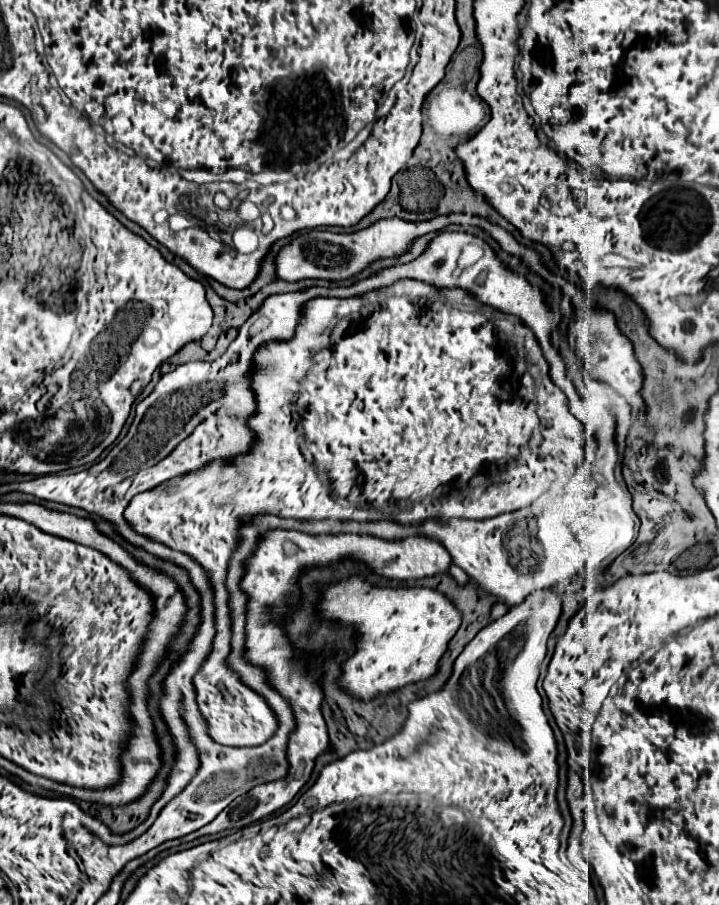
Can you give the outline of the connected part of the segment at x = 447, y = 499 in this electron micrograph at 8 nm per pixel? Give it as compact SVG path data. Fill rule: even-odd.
M397 281L397 283L395 283L395 285L391 285L391 287L387 287L387 289L379 289L379 291L371 291L371 293L367 293L367 295L361 295L361 297L351 297L351 299L329 299L329 297L317 297L317 299L313 299L313 301L309 301L309 303L307 303L307 307L305 307L305 311L303 311L303 321L301 321L301 323L299 323L299 327L297 327L297 333L295 333L295 337L293 337L293 339L291 339L291 341L277 341L277 343L273 343L273 345L265 345L265 347L261 347L261 349L259 349L259 353L257 353L257 355L255 355L255 363L257 363L257 369L255 369L255 377L253 377L253 391L255 391L255 395L257 395L257 403L259 403L259 405L257 405L257 415L255 415L255 419L251 419L251 421L249 421L249 425L251 425L251 429L255 429L255 431L257 431L257 435L259 435L259 437L257 437L257 445L255 445L255 447L253 447L253 451L251 451L251 453L249 453L249 455L245 455L245 457L237 457L237 459L235 459L235 463L211 463L211 465L207 465L207 464L208 464L208 463L210 463L210 462L212 462L212 461L213 461L213 447L215 447L215 433L213 433L213 431L215 431L215 421L211 421L211 419L205 419L205 421L203 421L203 423L199 423L199 425L197 425L197 427L195 427L195 431L193 431L193 433L191 433L191 437L187 437L187 439L183 439L183 445L179 445L179 449L175 449L175 453L171 453L171 457L165 457L165 459L163 459L163 461L159 461L159 465L153 465L153 467L151 467L151 469L145 469L145 471L143 471L143 473L135 473L135 477L127 477L127 481L123 481L123 483L121 483L121 485L119 485L119 489L115 489L115 497L113 497L113 499L115 499L115 501L119 501L119 497L121 497L121 491L127 491L127 495L129 495L129 501L131 501L131 503L129 503L129 505L127 505L127 509L125 509L125 513L123 513L123 517L125 517L125 521L127 521L127 523L129 523L129 527L131 527L131 529L133 529L133 531L137 531L137 533L139 533L139 535L143 535L143 537L147 537L147 539L151 539L151 541L157 541L157 543L163 543L163 545L167 545L167 547L169 547L169 549L175 549L175 551L181 551L181 553L185 553L185 555L189 555L189 557L191 557L191 559L193 559L193 561L197 561L197 563L199 563L199 567L198 567L198 572L199 572L199 573L197 573L197 567L193 567L193 569L187 569L187 575L189 575L189 579L191 579L191 583L193 583L193 587L195 587L195 589L197 589L197 593L199 593L199 597L201 597L201 611L199 611L199 615L201 615L201 623L199 623L199 627L197 627L197 633L195 633L195 635L193 635L193 639L191 639L191 643L189 643L189 645L187 645L187 649L185 649L185 653L183 653L183 655L181 655L181 657L179 657L179 659L177 659L177 671L179 671L179 677L181 677L181 709L179 709L179 713L181 713L181 719L183 719L183 717L187 717L187 711L189 711L189 705L191 705L191 701L197 701L197 707L199 707L199 711L201 711L201 717L203 717L203 719L205 719L205 721L207 721L207 733L209 733L209 735L211 735L211 739L213 739L213 741L215 741L215 743L219 743L219 745L227 745L227 747L255 747L255 745L261 745L261 743L265 743L265 741L267 741L267 739L269 739L269 737L271 737L271 735L273 735L273 733L275 733L275 729L277 729L277 719L275 719L275 715L273 715L273 711L271 711L271 709L269 709L269 705L267 705L267 703L265 703L265 699L263 699L263 697L259 697L259 695L269 695L269 693L271 693L271 691L275 691L275 689L273 689L273 687L271 687L271 685L269 685L269 683L267 683L267 679L265 679L265 671L263 671L263 669L259 669L259 667L255 667L255 665L251 665L251 663L247 663L247 661L245 661L245 650L244 650L244 644L245 644L245 623L246 623L246 617L245 617L245 613L246 613L246 610L247 610L247 608L246 608L246 606L247 606L247 595L245 595L245 593L243 593L243 590L242 590L242 589L239 589L239 587L237 587L237 585L239 585L239 581L241 581L241 575L243 575L243 573L241 573L241 571L243 571L243 561L245 561L245 559L247 559L247 557L250 557L250 556L251 556L251 555L252 555L252 553L253 553L253 549L255 549L255 545L257 545L257 539L259 539L259 535L263 535L263 533L265 533L265 531L269 531L269 529L297 529L297 531L303 531L303 533L311 533L311 535L317 535L317 533L369 533L369 535L375 535L375 537L381 537L381 539L405 539L405 537L409 537L409 535L413 535L413 533L415 533L415 529L419 529L419 524L421 524L421 523L422 523L422 522L423 522L423 520L424 520L424 521L425 521L425 520L427 520L427 519L434 519L434 520L436 520L436 521L447 521L447 520L449 520L449 519L451 519L451 518L463 518L463 519L487 519L487 517L495 517L495 515L501 515L501 513L509 513L509 511L517 511L517 509L521 509L521 507L527 507L527 505L531 505L531 501L535 501L535 499L537 499L537 497L539 497L539 495L541 495L541 493L545 493L545 491L547 491L547 489L549 489L549 487L551 487L551 483L553 483L553 481L555 481L555 479L559 479L559 477L561 477L561 475L571 475L571 473L573 473L573 469L575 469L575 467L577 467L577 465L579 465L579 463L581 463L581 461L583 461L583 459L585 459L585 445L587 445L587 435L585 435L585 429L583 429L583 423L581 423L581 421L579 421L579 419L576 419L576 418L575 418L575 417L574 417L574 416L573 416L573 415L571 415L571 414L570 414L570 412L569 412L569 410L568 410L568 406L567 406L567 403L565 403L565 394L564 394L564 393L563 393L563 392L562 392L562 391L561 391L561 390L560 390L560 389L559 389L559 388L558 388L558 387L557 387L557 386L556 386L556 385L553 385L553 383L551 383L551 378L550 378L550 376L549 376L549 366L548 366L548 364L547 364L547 362L546 362L546 361L545 361L545 359L544 359L544 357L543 357L543 353L542 353L542 351L541 351L541 349L540 349L540 347L539 347L539 345L538 345L538 342L537 342L537 340L536 340L536 339L535 339L535 336L534 336L534 334L533 334L533 332L532 332L532 331L531 331L531 329L529 329L529 328L528 328L528 327L527 327L527 326L525 326L525 325L523 325L523 323L521 323L521 322L518 322L518 323L517 323L517 324L516 324L516 326L515 326L515 331L514 331L514 336L515 336L515 337L524 337L524 345L525 345L525 348L524 348L524 351L523 351L523 353L524 353L524 356L525 356L525 357L526 357L526 358L527 358L527 359L528 359L528 360L529 360L529 361L530 361L530 363L531 363L531 364L532 364L532 365L536 365L536 366L539 366L539 368L540 368L540 369L539 369L539 373L540 373L540 377L538 377L538 378L536 378L536 380L535 380L535 393L533 393L533 385L531 385L531 391L529 391L529 389L527 389L527 385L525 385L525 381L527 381L527 379L525 379L525 373L529 373L529 371L527 371L527 369L529 369L529 365L527 365L527 367L525 367L525 369L523 369L523 365L517 365L517 363L519 363L519 359L515 359L515 357L511 357L511 355L509 355L509 353L505 353L505 351L503 351L503 347L501 347L501 341L499 341L499 337L497 337L497 331L495 331L495 327L493 327L493 323L491 323L491 319L493 319L493 317L503 317L503 315L501 315L501 313L497 313L497 311L495 311L495 309L491 309L491 307L485 307L485 305L479 305L479 303L477 303L477 301L475 301L475 299L473 299L473 297L469 297L469 295L465 295L465 293L463 293L463 291L459 291L459 289L451 289L451 291L437 291L437 289L435 289L435 287L433 287L433 289L431 289L431 287L429 287L429 285L425 285L425 283L419 283L419 281ZM273 397L283 397L283 399L281 399L281 403L283 403L283 405L275 405L275 401L273 401ZM425 497L431 497L431 503L427 503L427 501L421 501L421 499L425 499ZM251 513L273 513L273 515L279 515L279 517L271 517L271 515L267 515L267 517L255 517L255 525L241 525L241 517L243 517L243 515L251 515ZM289 517L291 517L291 519L327 519L327 517L333 517L333 519L351 519L351 521L291 521L291 519L289 519ZM229 639L231 639L231 651L230 651L230 654L229 654L229 656L228 656L228 659L227 659L227 660L228 660L228 663L229 663L229 664L230 664L230 666L231 666L231 667L232 667L232 669L233 669L233 670L234 670L234 671L235 671L235 673L239 673L239 677L241 677L241 681L243 681L243 685L241 685L241 683L239 683L239 679L237 679L237 675L235 675L235 673L233 673L233 671L229 671L229 667L225 667L225 655L227 655L227 653L229 653Z

